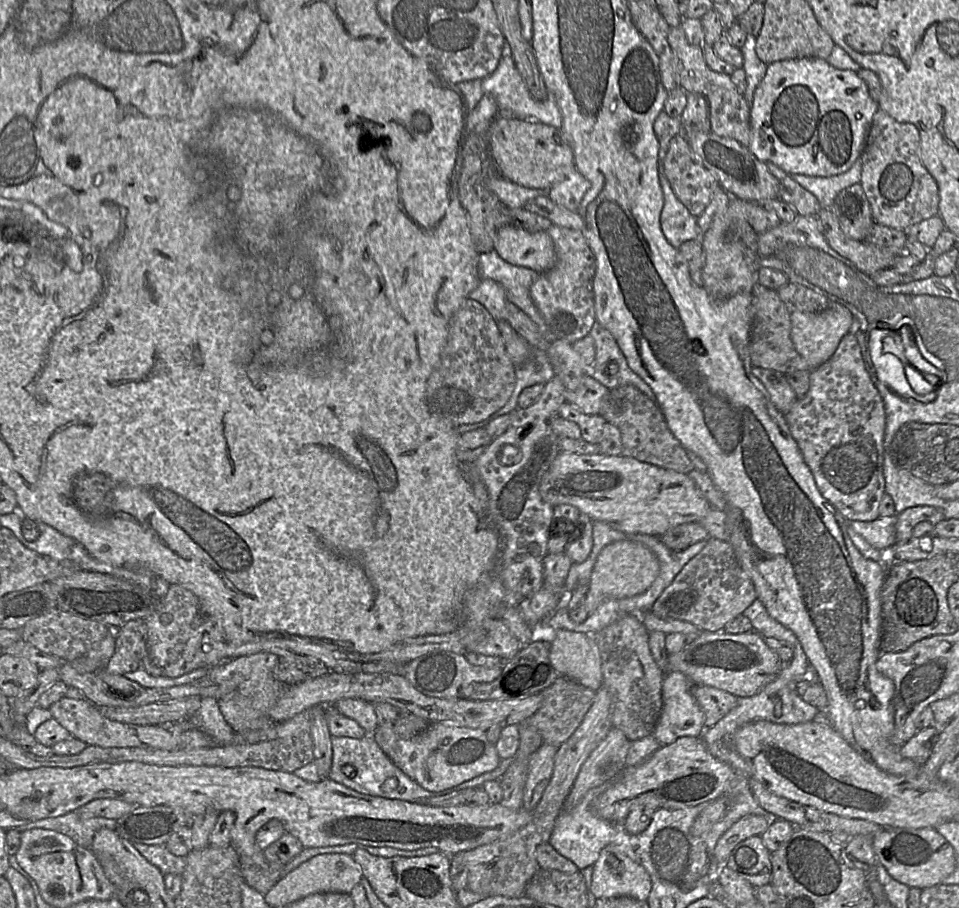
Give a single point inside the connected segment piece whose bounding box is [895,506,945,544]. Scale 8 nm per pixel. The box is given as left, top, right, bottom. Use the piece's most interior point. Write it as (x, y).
(906, 520)

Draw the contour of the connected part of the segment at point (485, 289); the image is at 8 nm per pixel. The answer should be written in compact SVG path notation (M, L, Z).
M482 278L468 298L481 303L497 322L506 320L506 305L510 301L505 289L496 281Z

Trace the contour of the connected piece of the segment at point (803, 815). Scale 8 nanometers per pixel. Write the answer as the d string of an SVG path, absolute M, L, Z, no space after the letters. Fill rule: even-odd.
M747 778L749 788L760 806L778 818L789 821L795 827L828 833L845 832L853 837L874 836L882 828L874 822L838 816L777 796L755 778Z

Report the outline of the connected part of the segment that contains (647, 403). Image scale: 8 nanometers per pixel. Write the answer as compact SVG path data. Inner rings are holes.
M623 385L608 391L600 415L616 426L621 434L621 455L664 469L688 474L694 469L687 450L675 438L654 398L650 398L633 385Z

